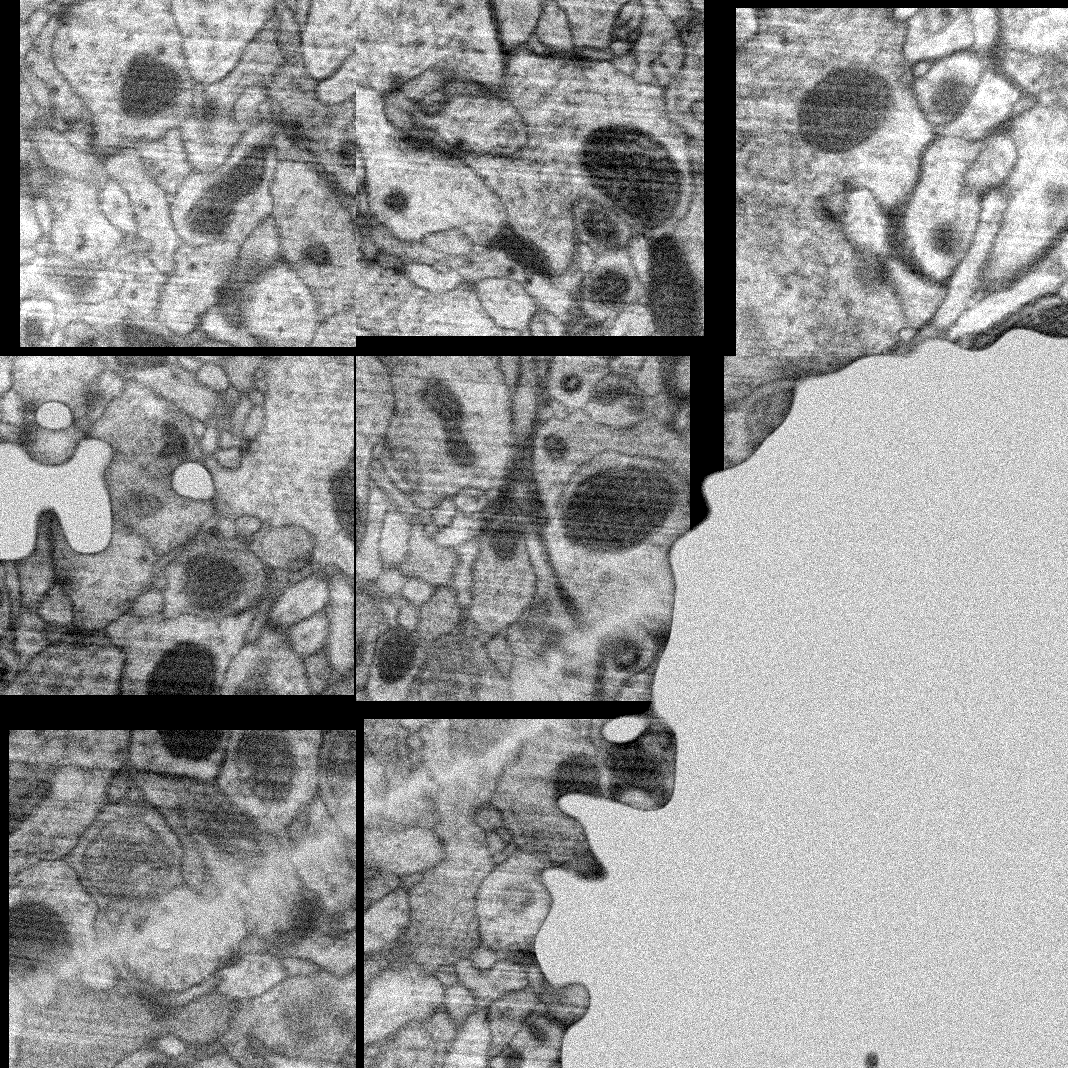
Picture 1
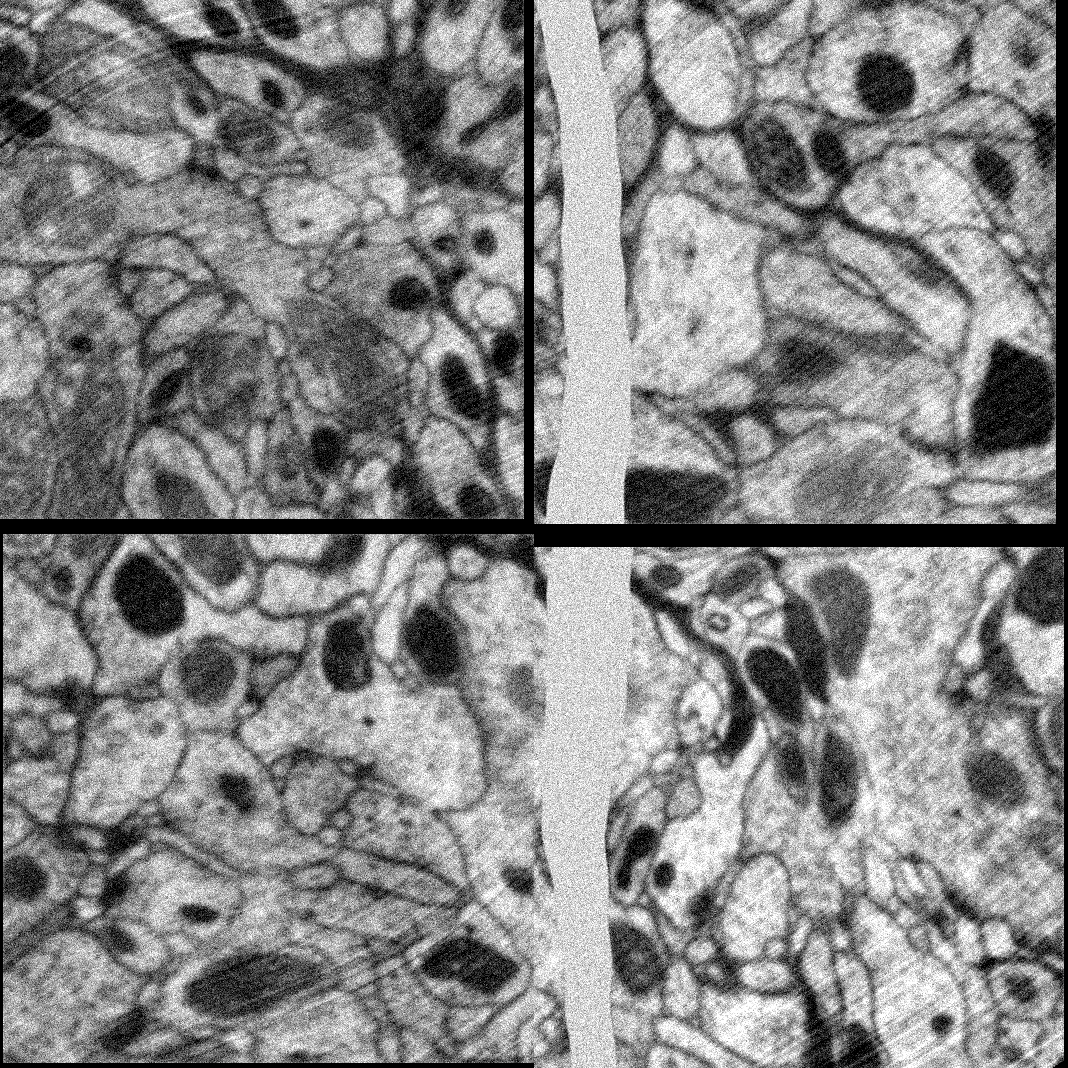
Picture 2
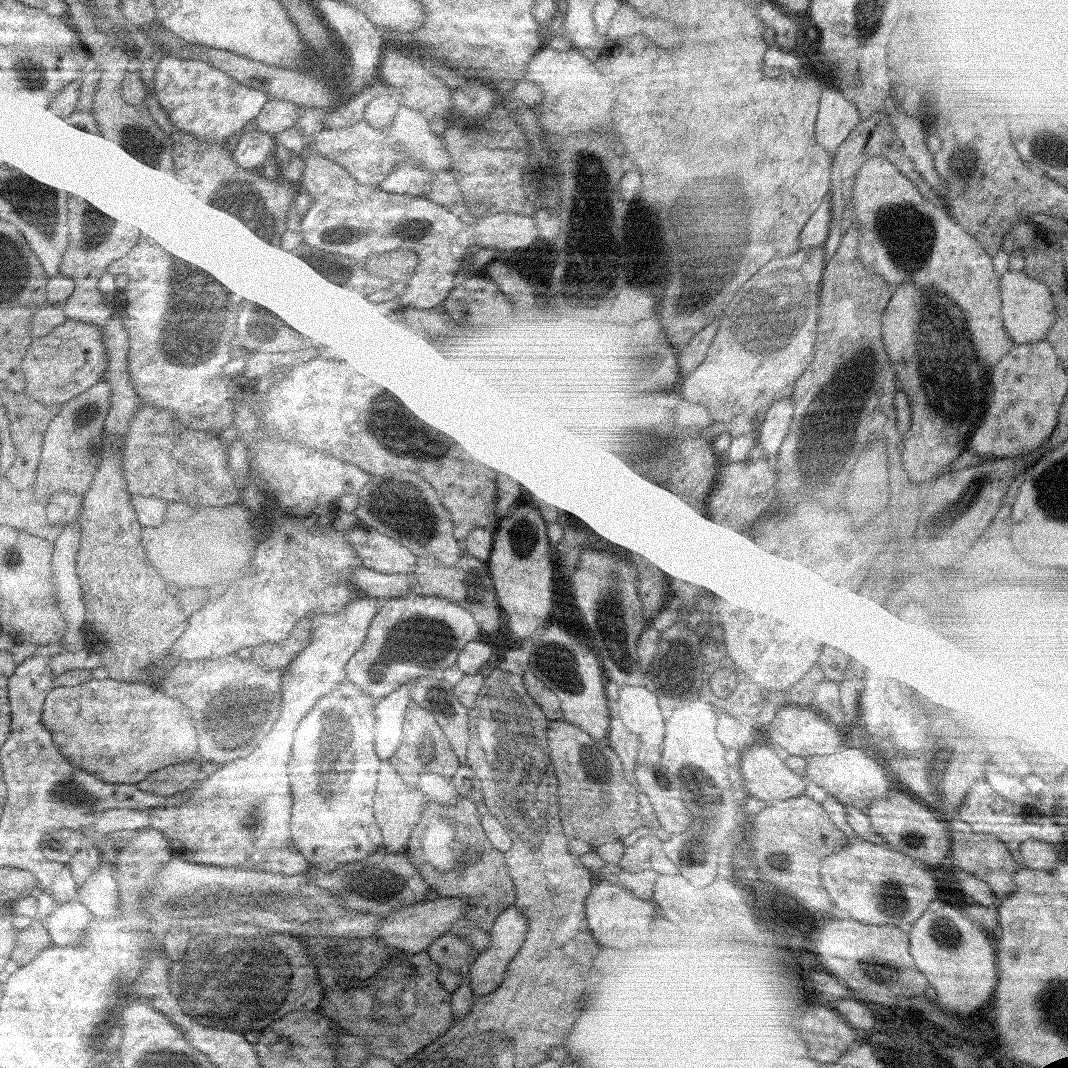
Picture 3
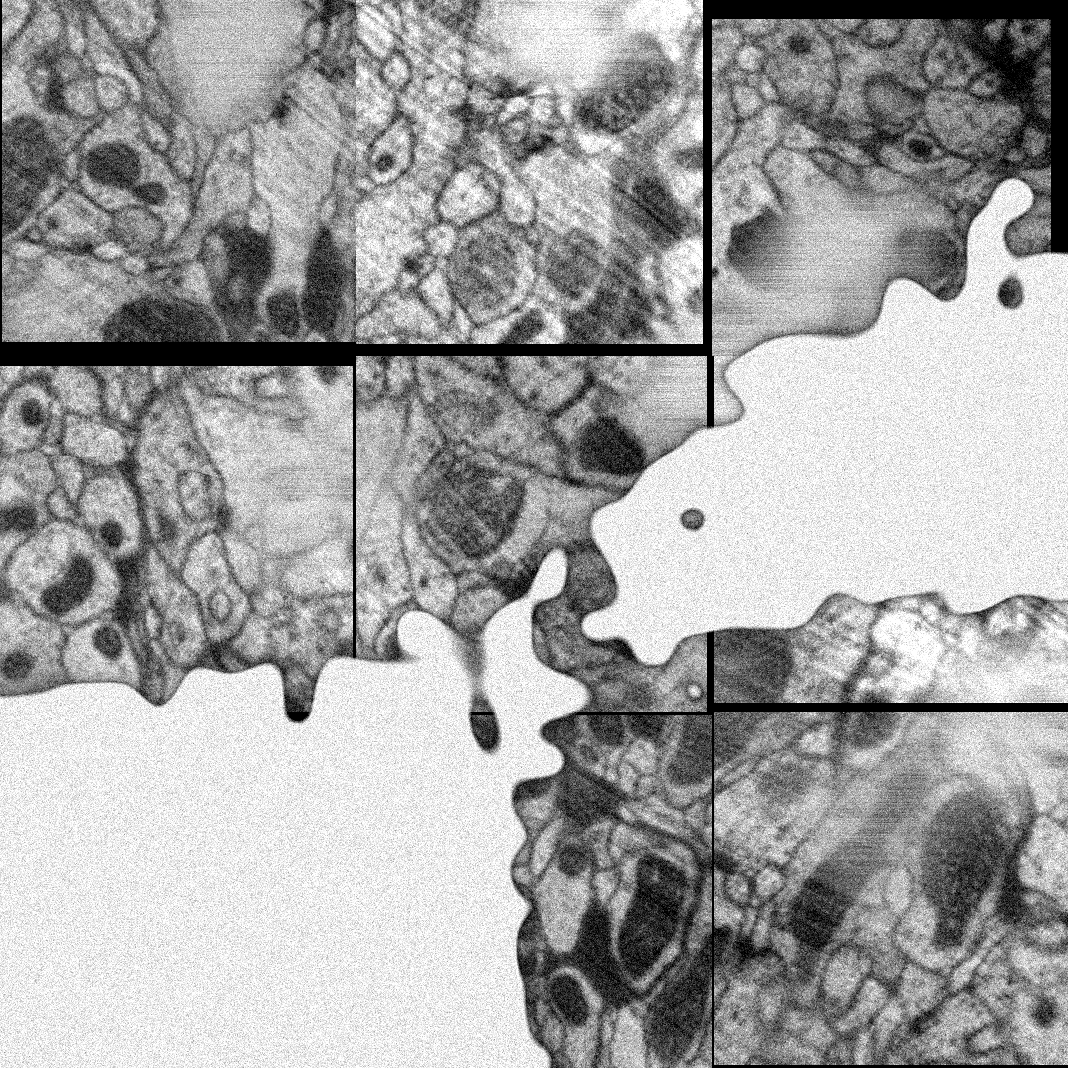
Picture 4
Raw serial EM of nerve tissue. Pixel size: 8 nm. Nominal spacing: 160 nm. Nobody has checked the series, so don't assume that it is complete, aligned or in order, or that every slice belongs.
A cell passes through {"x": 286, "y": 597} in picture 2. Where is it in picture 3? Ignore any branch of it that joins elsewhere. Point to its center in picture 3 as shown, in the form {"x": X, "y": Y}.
{"x": 413, "y": 639}

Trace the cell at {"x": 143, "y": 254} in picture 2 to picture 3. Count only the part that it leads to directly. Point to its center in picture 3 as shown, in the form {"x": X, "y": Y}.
{"x": 489, "y": 967}

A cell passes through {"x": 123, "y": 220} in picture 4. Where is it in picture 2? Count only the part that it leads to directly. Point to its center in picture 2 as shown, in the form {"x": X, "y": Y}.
{"x": 686, "y": 795}

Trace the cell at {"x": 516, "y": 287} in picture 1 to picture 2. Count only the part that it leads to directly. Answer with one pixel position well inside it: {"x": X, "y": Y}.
{"x": 701, "y": 705}

